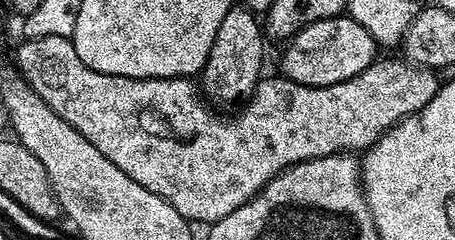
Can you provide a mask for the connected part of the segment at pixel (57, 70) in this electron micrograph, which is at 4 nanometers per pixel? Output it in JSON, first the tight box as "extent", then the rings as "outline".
{"extent":[17,35,439,223],"outline":[[[59,35],[25,39],[21,43],[22,45],[17,49],[17,65],[21,68],[18,70],[20,76],[24,77],[25,82],[37,92],[39,99],[43,99],[47,103],[47,107],[51,107],[51,111],[55,111],[67,123],[71,123],[71,127],[75,127],[75,131],[79,131],[79,135],[83,135],[91,143],[95,143],[95,147],[99,147],[99,151],[103,151],[103,155],[107,155],[107,159],[111,159],[111,163],[115,163],[115,167],[119,167],[119,171],[124,171],[127,175],[131,175],[131,179],[135,179],[135,183],[143,183],[143,187],[147,187],[147,191],[167,199],[167,203],[171,203],[171,207],[175,207],[175,211],[179,211],[179,215],[183,215],[185,220],[190,223],[196,223],[196,221],[212,223],[231,215],[231,211],[243,207],[251,198],[256,197],[265,188],[266,183],[275,180],[285,169],[291,169],[307,159],[357,151],[353,149],[358,149],[358,151],[370,149],[384,133],[393,128],[394,125],[398,125],[402,119],[415,115],[420,109],[427,107],[427,103],[431,103],[431,99],[435,99],[439,88],[438,74],[434,70],[420,68],[414,65],[412,61],[404,59],[398,59],[398,61],[381,61],[382,59],[377,59],[359,75],[355,75],[343,83],[331,83],[331,87],[307,87],[306,85],[289,81],[284,75],[276,75],[277,77],[262,76],[261,80],[257,82],[253,96],[248,98],[247,103],[242,104],[236,110],[238,113],[234,117],[220,117],[216,113],[218,110],[211,107],[210,102],[203,96],[200,88],[190,78],[124,77],[123,75],[100,73],[94,69],[88,69],[83,63],[83,59],[79,59],[79,55],[75,51],[70,38],[60,37]]]}

